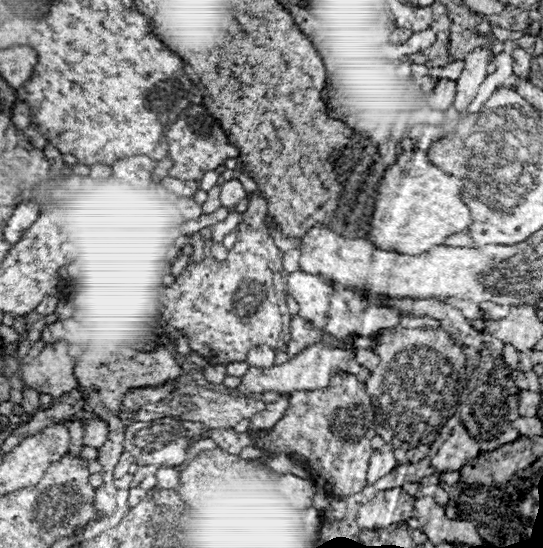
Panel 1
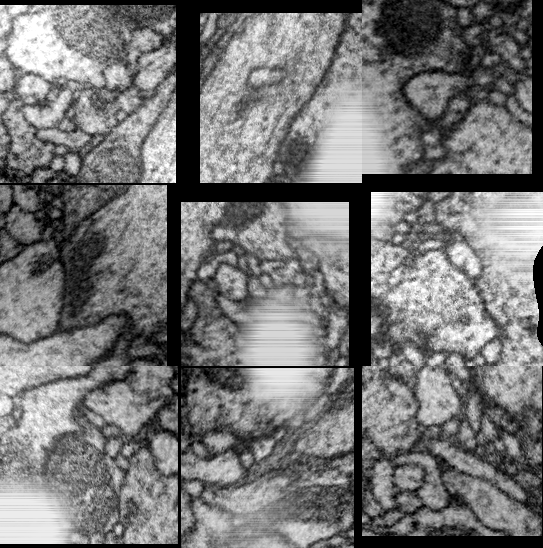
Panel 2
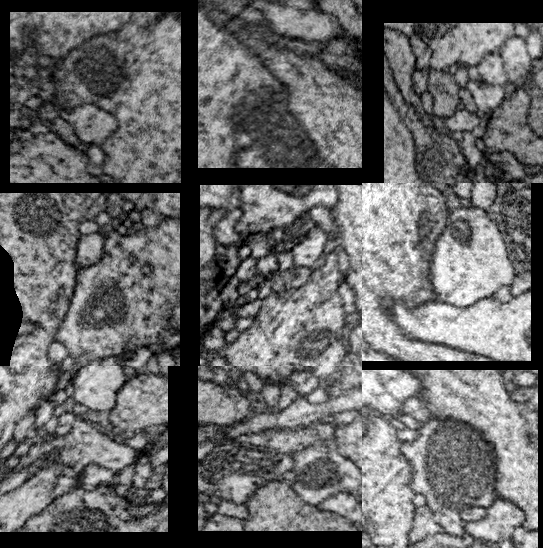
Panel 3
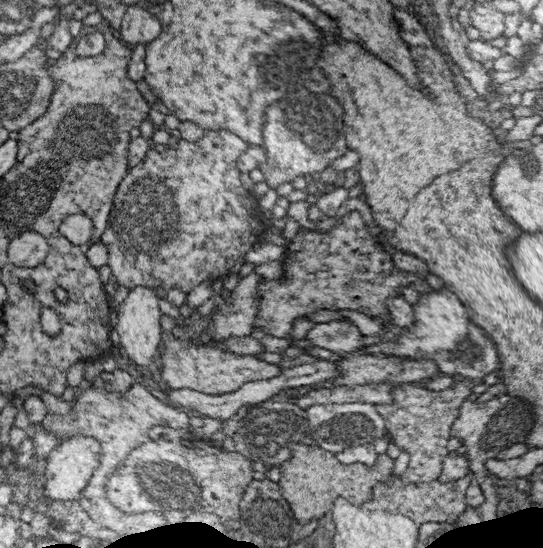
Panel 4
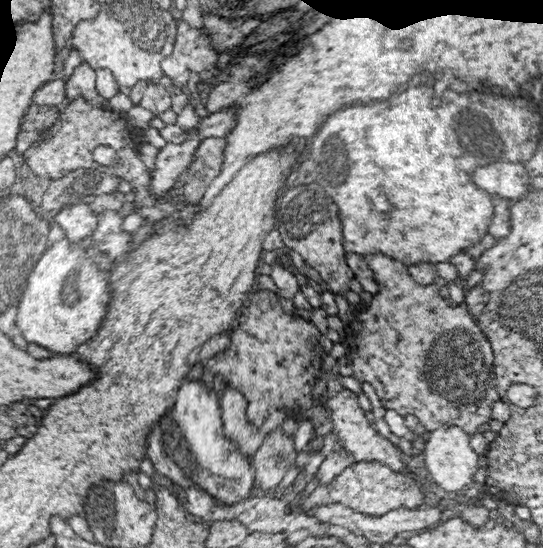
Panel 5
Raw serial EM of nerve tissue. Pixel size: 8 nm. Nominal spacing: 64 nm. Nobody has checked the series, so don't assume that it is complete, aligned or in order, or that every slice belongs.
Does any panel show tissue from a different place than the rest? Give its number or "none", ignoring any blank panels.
none

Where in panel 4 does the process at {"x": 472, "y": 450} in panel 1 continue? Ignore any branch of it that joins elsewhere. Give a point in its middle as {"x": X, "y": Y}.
{"x": 523, "y": 466}

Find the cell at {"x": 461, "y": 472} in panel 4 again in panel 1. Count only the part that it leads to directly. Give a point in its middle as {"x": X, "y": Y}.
{"x": 381, "y": 463}

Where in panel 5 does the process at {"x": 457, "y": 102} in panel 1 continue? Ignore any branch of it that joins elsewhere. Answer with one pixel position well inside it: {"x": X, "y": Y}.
{"x": 79, "y": 224}

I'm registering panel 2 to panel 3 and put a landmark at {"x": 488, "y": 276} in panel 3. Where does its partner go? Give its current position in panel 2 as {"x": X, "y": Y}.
{"x": 0, "y": 314}

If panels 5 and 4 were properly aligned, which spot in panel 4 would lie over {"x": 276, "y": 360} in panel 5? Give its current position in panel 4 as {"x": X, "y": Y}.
{"x": 342, "y": 270}

